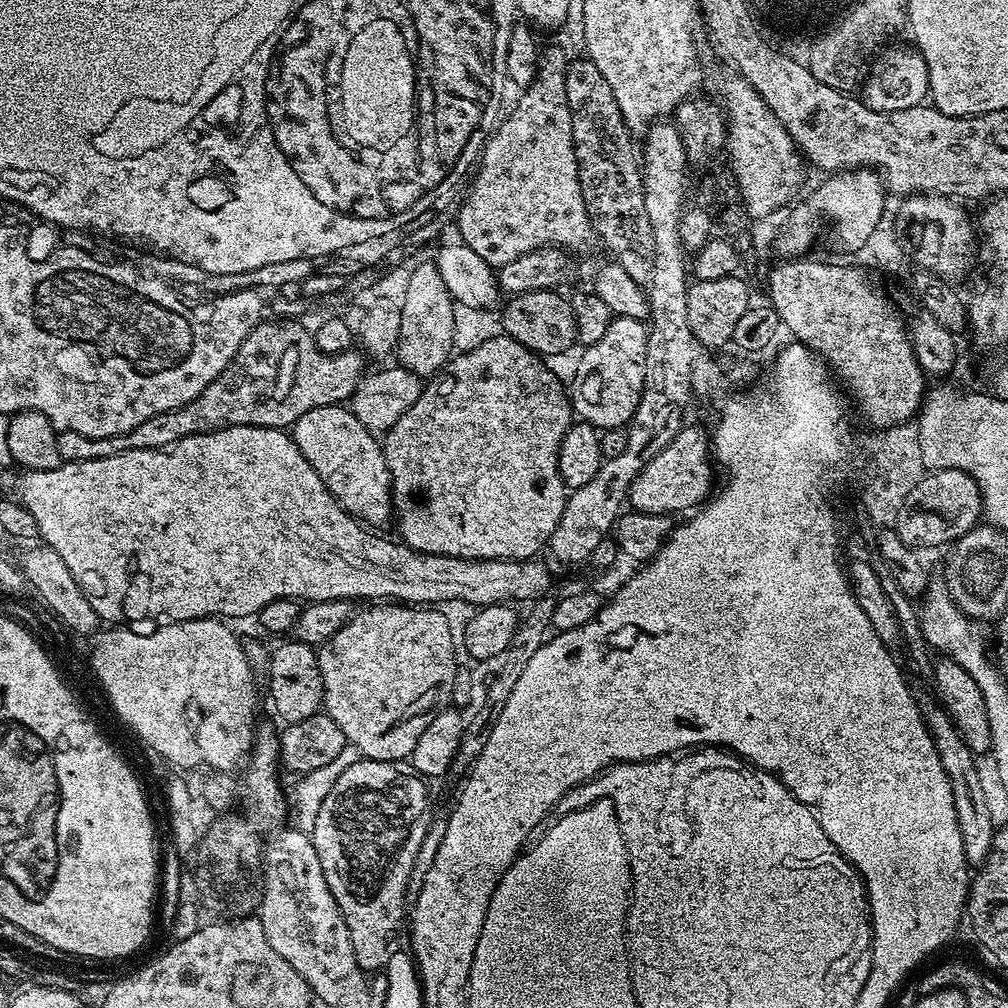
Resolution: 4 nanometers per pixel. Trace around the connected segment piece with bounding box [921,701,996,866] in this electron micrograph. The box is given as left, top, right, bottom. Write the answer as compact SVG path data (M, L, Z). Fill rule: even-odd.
M925 701L921 705L924 713L924 722L931 731L932 741L938 750L942 760L943 769L951 780L951 788L955 796L955 812L958 814L959 829L962 832L964 858L969 865L982 866L987 863L988 856L992 850L993 834L996 829L996 821L988 818L988 810L978 786L978 780L972 770L975 760L965 740L962 739L960 732L953 723L952 717L944 711L941 705Z

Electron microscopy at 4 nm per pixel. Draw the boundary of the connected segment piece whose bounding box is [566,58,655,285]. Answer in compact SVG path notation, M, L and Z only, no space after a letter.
M573 59L569 63L566 96L571 110L579 185L593 233L613 255L615 263L620 264L634 281L645 285L653 274L655 244L646 213L644 177L637 151L634 152L633 135L625 126L610 84L591 60Z

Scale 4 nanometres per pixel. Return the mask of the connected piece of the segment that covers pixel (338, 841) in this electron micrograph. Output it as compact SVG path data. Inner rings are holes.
M361 758L334 782L334 790L326 794L310 833L326 884L350 932L358 966L365 970L384 970L398 950L396 939L400 936L400 923L406 920L406 881L410 879L410 869L414 867L414 858L418 858L422 838L426 838L434 813L432 808L428 809L428 788L423 783L427 784L412 771L411 763Z

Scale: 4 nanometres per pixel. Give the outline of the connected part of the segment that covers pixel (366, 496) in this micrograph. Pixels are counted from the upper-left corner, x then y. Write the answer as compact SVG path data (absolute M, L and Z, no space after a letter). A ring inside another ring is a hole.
M343 403L327 404L326 406L318 406L314 410L306 410L306 414L302 414L302 418L298 418L290 429L290 435L293 442L298 446L298 450L306 458L306 462L310 462L310 466L318 474L318 478L322 478L322 482L328 487L328 492L338 501L351 516L355 516L357 520L368 526L376 526L372 524L384 524L393 519L394 509L392 506L392 490L390 487L390 477L388 474L388 463L384 457L384 449L381 441L370 430L366 430L366 426L362 426L362 422L358 422L358 418L352 412L351 407L345 406Z

